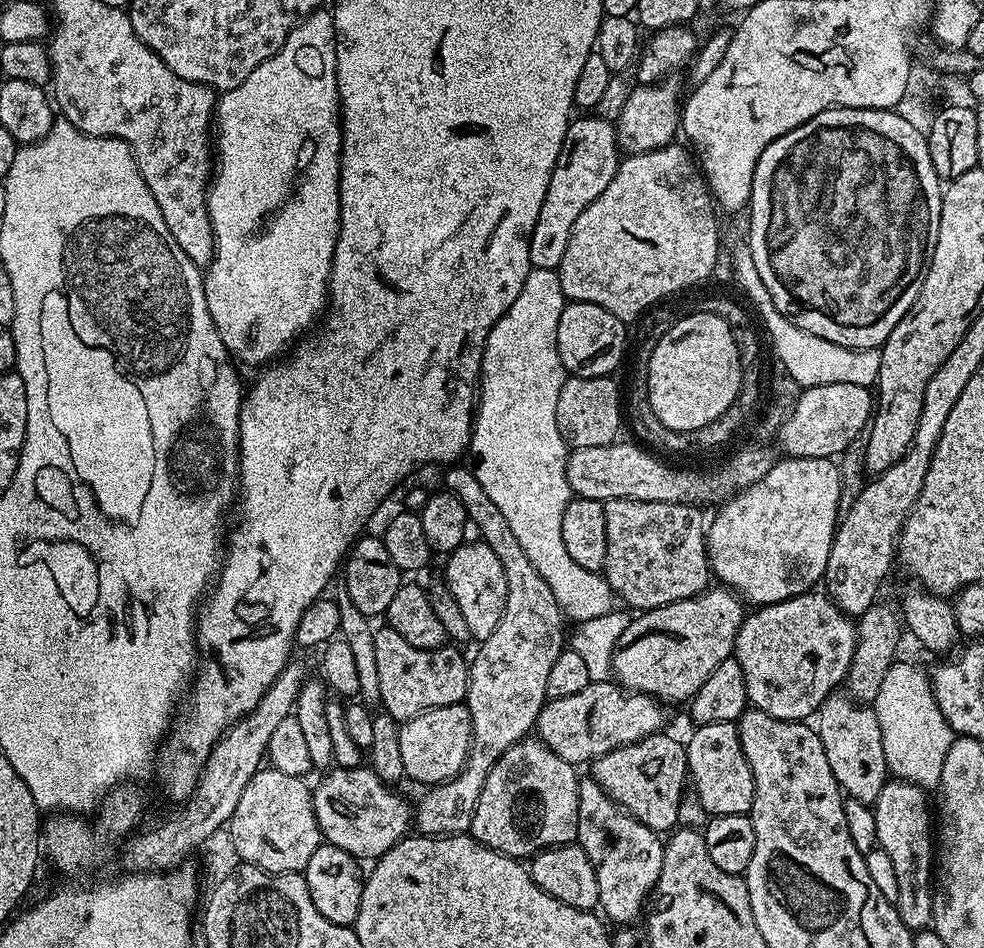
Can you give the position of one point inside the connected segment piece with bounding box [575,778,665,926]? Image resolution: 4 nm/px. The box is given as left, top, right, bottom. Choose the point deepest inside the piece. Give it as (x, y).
(626, 855)

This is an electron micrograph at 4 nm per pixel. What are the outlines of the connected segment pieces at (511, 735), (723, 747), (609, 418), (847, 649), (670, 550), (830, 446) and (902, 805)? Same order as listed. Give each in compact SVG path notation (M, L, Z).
M448 466L443 469L444 484L443 487L449 492L453 492L455 496L462 502L462 506L466 510L469 521L480 531L479 539L486 546L490 546L490 550L494 550L494 554L498 554L498 562L502 562L502 572L506 574L506 606L502 610L502 618L498 618L498 626L494 626L494 634L490 634L490 638L479 641L476 657L471 657L468 665L468 695L466 703L470 710L470 718L472 719L472 745L468 751L468 760L464 764L464 769L455 776L453 780L448 780L445 784L438 784L427 789L428 792L420 801L414 804L414 828L421 836L454 836L464 834L471 829L472 819L474 818L474 806L478 806L478 794L482 790L482 786L486 782L486 774L490 774L490 770L494 766L494 762L498 762L498 758L502 758L502 754L506 754L506 750L510 746L514 746L519 740L525 739L535 729L536 718L544 708L548 695L546 694L546 681L550 675L550 669L554 666L554 662L558 659L558 654L563 652L566 647L564 641L564 624L566 625L566 617L558 606L558 602L554 602L554 594L550 594L550 586L546 586L542 576L538 574L538 570L534 570L534 566L530 566L530 562L526 558L526 554L522 554L522 546L518 546L518 538L514 538L514 534L510 534L510 525L506 523L505 516L498 511L498 506L494 506L494 501L486 494L486 490L482 490L482 485L478 483L478 478L472 473L471 467L456 468L460 466Z
M710 722L699 725L689 740L688 774L690 784L696 788L709 817L751 813L754 798L754 778L746 754L742 754L742 742L738 738L735 723Z
M569 375L558 394L558 430L564 443L572 448L606 446L617 439L620 432L620 388L612 376L582 378Z
M820 590L803 592L789 600L766 604L749 611L736 635L734 649L734 658L746 682L749 705L779 720L804 722L815 717L826 697L833 695L839 689L836 687L845 683L856 642L857 625L853 617L847 616L831 596Z
M618 498L604 505L606 510L606 562L602 575L608 581L617 601L629 609L647 610L661 608L670 602L698 596L710 584L706 516L695 504L671 504L670 502L642 502Z
M834 382L826 386L814 386L801 391L792 415L785 420L778 433L778 448L785 457L836 458L846 450L846 446L857 437L858 431L869 427L874 411L874 396L869 389L854 386L854 382Z
M889 779L872 805L878 830L876 843L884 851L892 876L896 879L894 903L902 922L913 930L924 930L932 923L934 891L934 816L928 813L929 793L909 780Z

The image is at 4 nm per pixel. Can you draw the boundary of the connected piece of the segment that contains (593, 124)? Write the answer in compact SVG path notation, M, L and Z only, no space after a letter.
M584 114L579 118L573 119L569 123L566 130L566 138L562 142L562 150L558 154L558 162L554 166L554 174L550 174L550 186L546 186L546 199L542 201L542 210L538 210L538 222L534 222L534 230L530 234L530 262L533 268L555 268L559 269L562 262L562 254L566 254L566 246L570 242L570 234L574 230L574 222L578 222L578 217L582 215L582 210L586 210L586 206L590 206L590 202L594 202L594 198L598 198L598 194L602 194L602 190L606 190L606 186L610 186L610 178L614 178L614 174L618 170L622 159L622 149L619 140L616 138L616 125L611 120L604 120L597 114Z

